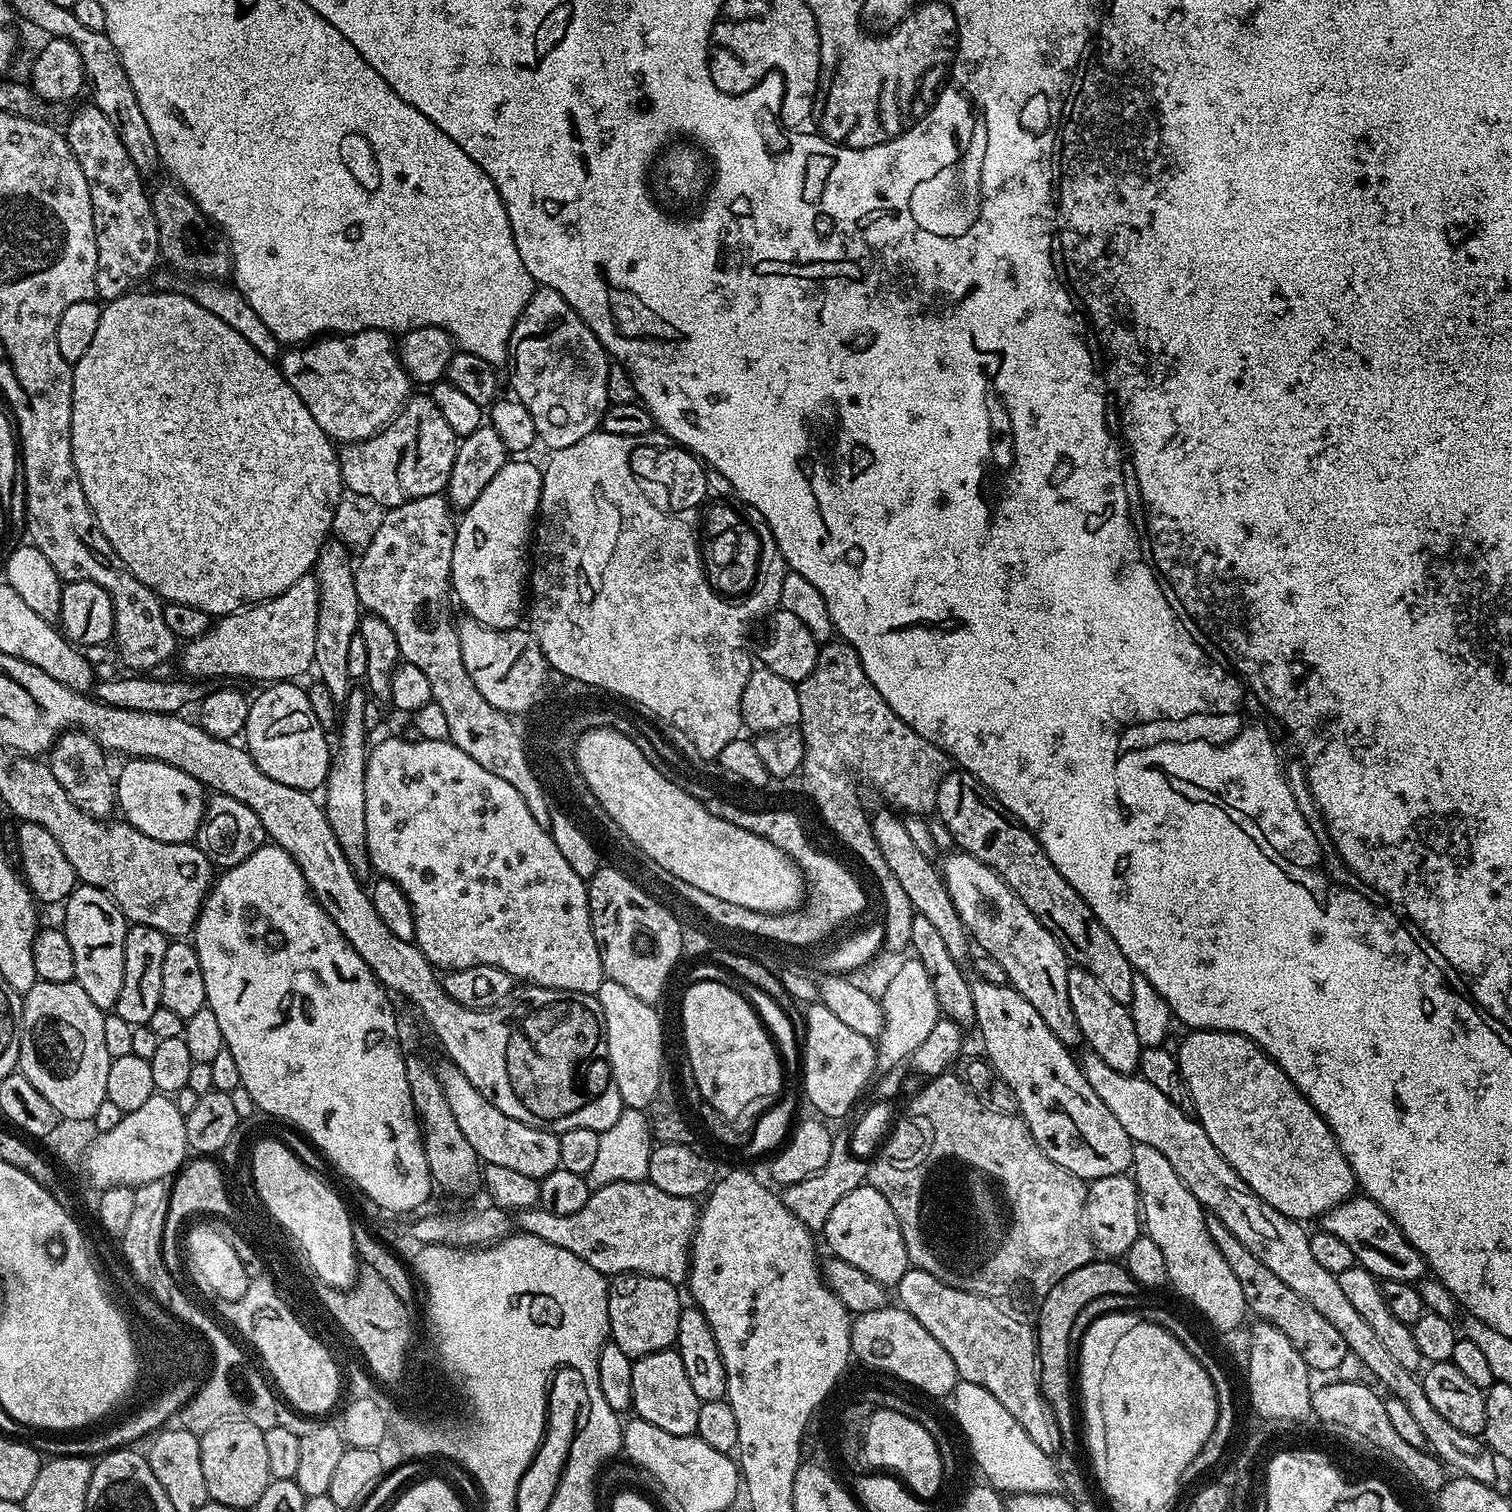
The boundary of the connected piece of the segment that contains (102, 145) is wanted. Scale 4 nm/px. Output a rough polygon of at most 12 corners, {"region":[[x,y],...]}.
{"region":[[73,114],[66,139],[90,186],[96,296],[153,275],[150,192],[110,118]]}

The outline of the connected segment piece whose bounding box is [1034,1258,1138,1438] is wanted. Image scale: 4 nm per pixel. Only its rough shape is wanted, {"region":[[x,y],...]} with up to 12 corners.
{"region":[[1094,1258],[1046,1294],[1034,1331],[1040,1389],[1072,1436],[1074,1318],[1094,1298],[1135,1297],[1116,1258]]}

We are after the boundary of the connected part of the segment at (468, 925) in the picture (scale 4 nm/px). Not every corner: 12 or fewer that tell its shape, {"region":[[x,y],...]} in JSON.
{"region":[[451,740],[366,762],[433,969],[606,978],[587,883]]}

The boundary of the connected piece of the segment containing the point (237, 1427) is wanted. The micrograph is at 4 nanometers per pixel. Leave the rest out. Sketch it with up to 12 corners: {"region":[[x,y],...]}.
{"region":[[233,1418],[200,1437],[213,1504],[255,1509],[272,1481],[264,1430]]}

